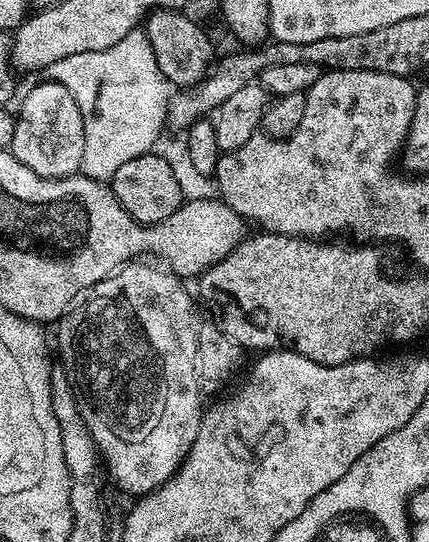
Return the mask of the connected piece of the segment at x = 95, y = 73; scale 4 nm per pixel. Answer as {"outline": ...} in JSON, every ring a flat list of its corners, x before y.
{"outline":[[143,30,126,33,126,37,122,37,118,45,110,45,110,49,62,57,62,61,54,61,54,65,47,67,46,75,51,82,61,83,71,93,82,113,84,152,80,165,86,177,112,180,114,173,120,166,126,165,126,161,134,161,134,157,149,154,156,139,165,130,170,84,162,69,158,69,158,61,154,61,154,49,150,49,150,41,144,36]]}

